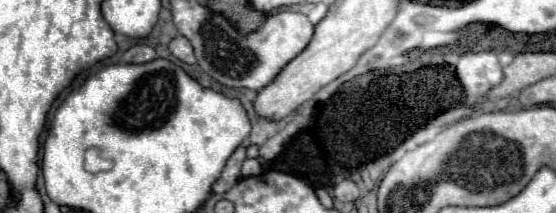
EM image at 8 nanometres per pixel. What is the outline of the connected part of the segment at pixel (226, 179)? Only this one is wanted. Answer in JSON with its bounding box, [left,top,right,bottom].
[212,145,246,193]

